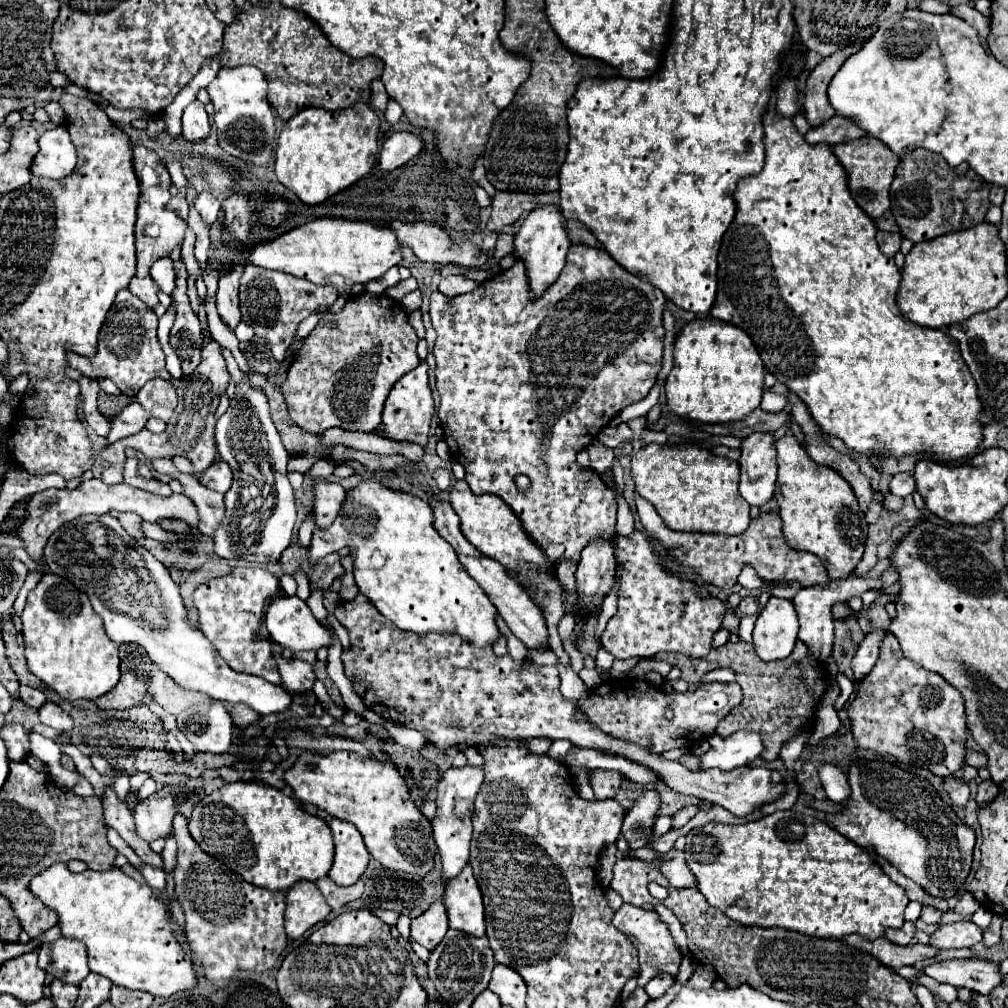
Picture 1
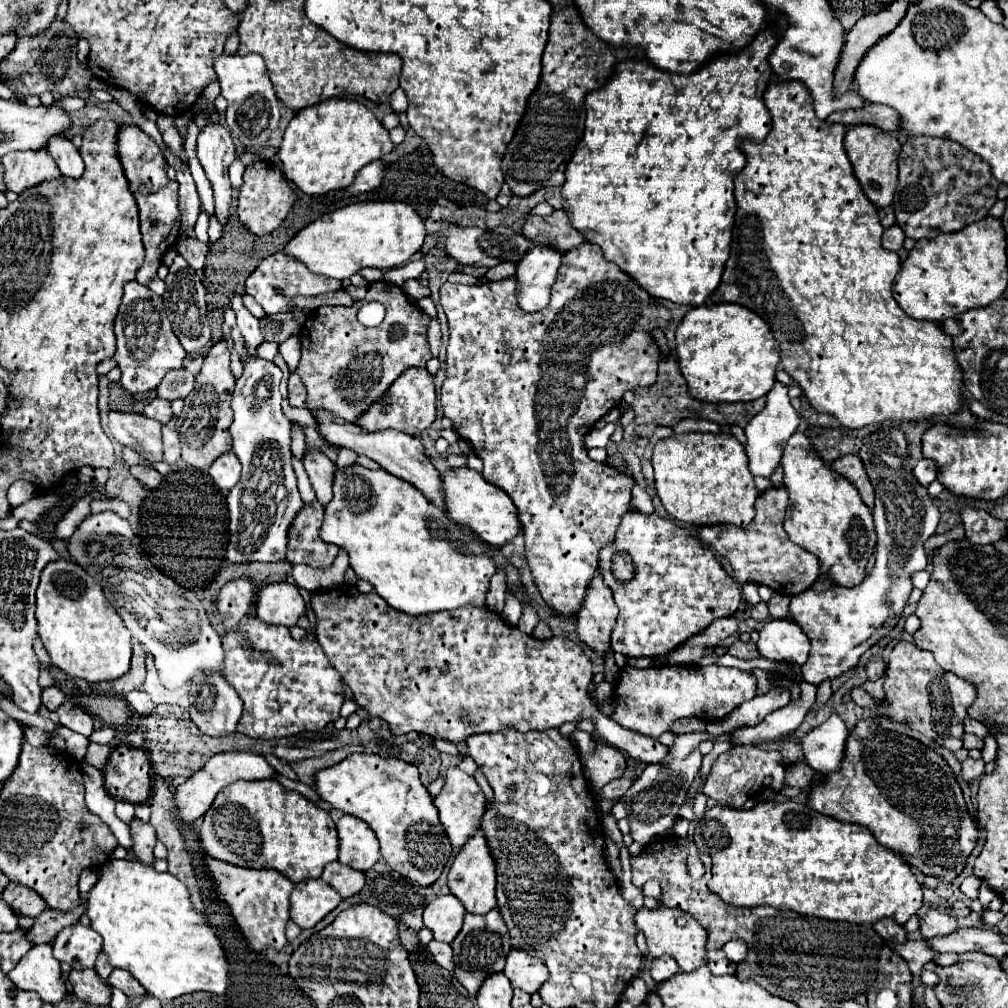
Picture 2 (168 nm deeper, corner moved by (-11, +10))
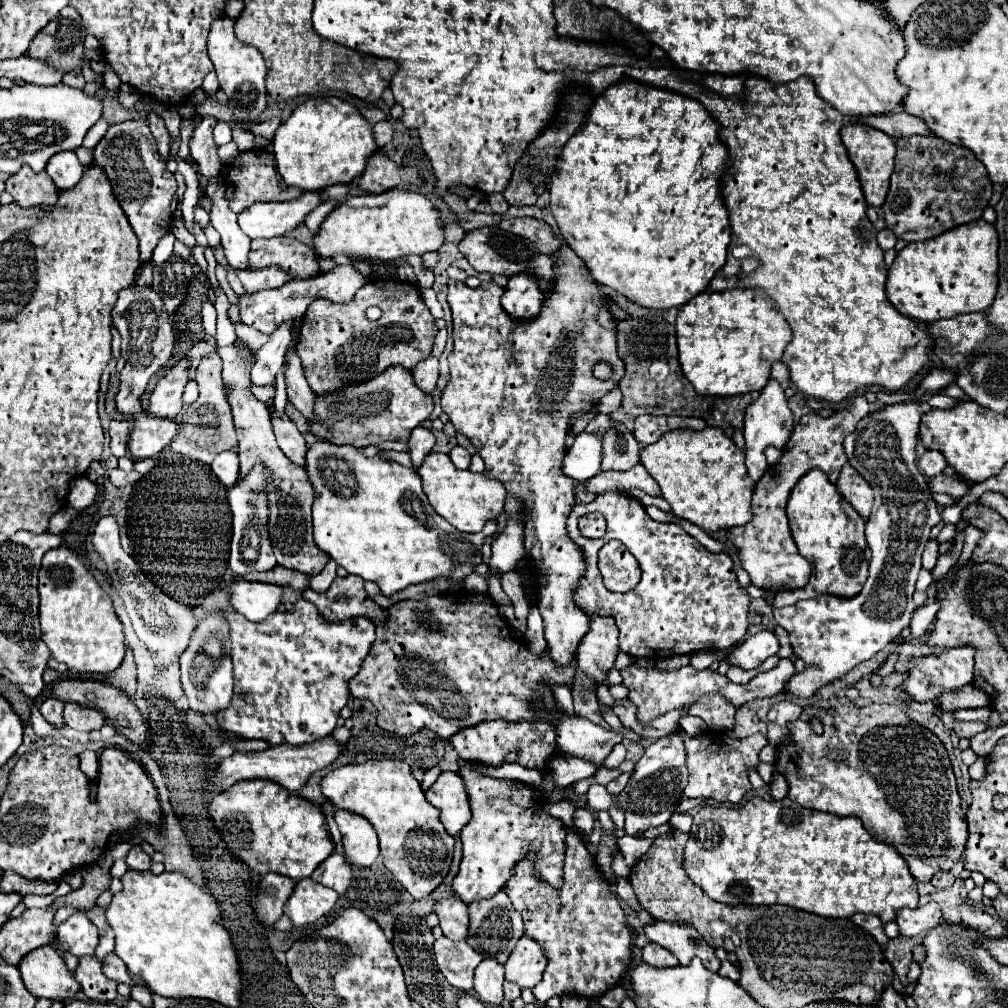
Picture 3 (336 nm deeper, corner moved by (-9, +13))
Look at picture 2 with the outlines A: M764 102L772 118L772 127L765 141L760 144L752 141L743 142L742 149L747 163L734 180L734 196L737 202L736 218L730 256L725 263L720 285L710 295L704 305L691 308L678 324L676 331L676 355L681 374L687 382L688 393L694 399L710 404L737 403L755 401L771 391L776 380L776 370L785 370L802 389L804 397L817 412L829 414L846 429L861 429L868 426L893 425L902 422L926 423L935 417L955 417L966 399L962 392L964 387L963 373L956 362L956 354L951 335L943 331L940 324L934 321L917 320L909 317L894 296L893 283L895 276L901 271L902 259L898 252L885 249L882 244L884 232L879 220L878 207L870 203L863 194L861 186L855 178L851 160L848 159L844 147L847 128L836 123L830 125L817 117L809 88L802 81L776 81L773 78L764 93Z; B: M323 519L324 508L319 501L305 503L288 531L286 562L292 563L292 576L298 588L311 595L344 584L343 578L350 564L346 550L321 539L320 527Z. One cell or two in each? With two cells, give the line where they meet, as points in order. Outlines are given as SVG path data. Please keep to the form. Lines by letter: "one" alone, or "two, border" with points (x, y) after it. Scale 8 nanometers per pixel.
A: two, border (711, 302), (733, 302), (753, 310), (768, 325), (777, 343), (779, 367)
B: two, border (340, 549), (328, 568), (314, 568), (303, 563), (292, 564)

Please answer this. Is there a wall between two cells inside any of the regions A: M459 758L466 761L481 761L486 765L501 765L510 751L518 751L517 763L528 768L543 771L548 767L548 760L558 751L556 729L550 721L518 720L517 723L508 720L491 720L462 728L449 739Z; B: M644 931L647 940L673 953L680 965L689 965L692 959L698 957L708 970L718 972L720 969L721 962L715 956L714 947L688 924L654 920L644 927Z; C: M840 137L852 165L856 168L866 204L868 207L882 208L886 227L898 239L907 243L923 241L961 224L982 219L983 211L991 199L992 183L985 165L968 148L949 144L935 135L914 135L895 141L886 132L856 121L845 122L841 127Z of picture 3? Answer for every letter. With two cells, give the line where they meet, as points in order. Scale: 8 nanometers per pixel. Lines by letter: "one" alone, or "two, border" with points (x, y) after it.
A: one
B: one
C: two, border (896, 141), (889, 187), (880, 207)

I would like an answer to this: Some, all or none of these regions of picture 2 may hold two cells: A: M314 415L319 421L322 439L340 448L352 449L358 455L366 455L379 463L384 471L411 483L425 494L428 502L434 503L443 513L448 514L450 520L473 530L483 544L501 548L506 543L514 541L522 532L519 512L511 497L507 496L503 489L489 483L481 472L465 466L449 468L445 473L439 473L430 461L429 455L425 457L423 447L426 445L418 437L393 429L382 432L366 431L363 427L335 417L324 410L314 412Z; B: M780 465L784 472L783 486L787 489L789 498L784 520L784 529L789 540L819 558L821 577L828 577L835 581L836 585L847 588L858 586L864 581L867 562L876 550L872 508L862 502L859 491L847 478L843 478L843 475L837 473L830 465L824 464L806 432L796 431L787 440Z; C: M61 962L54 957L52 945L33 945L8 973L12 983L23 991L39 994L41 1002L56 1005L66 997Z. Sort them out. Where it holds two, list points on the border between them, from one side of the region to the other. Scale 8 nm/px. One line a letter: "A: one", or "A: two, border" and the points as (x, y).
A: two, border (442, 474), (441, 480), (447, 513)
B: one
C: one

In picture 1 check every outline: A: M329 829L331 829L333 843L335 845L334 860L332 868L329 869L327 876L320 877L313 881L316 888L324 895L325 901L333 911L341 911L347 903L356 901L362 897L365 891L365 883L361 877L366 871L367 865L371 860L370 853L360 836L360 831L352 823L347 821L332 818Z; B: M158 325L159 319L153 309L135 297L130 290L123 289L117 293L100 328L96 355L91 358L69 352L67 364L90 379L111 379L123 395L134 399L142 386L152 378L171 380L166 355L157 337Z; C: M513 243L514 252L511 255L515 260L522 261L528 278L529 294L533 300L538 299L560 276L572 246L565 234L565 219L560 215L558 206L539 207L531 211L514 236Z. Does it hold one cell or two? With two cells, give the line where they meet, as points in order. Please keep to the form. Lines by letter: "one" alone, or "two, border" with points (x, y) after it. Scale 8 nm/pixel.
A: two, border (326, 876), (339, 885), (348, 885), (360, 879)
B: one
C: one

